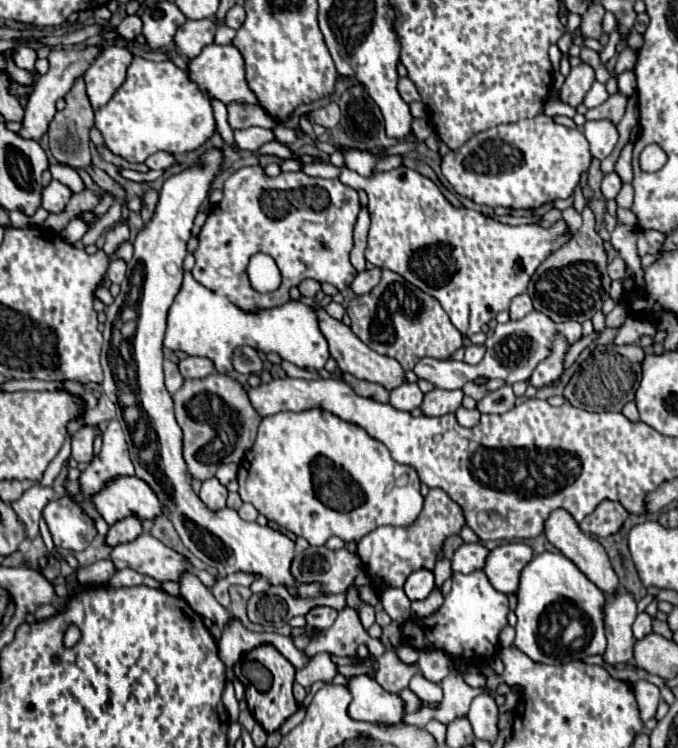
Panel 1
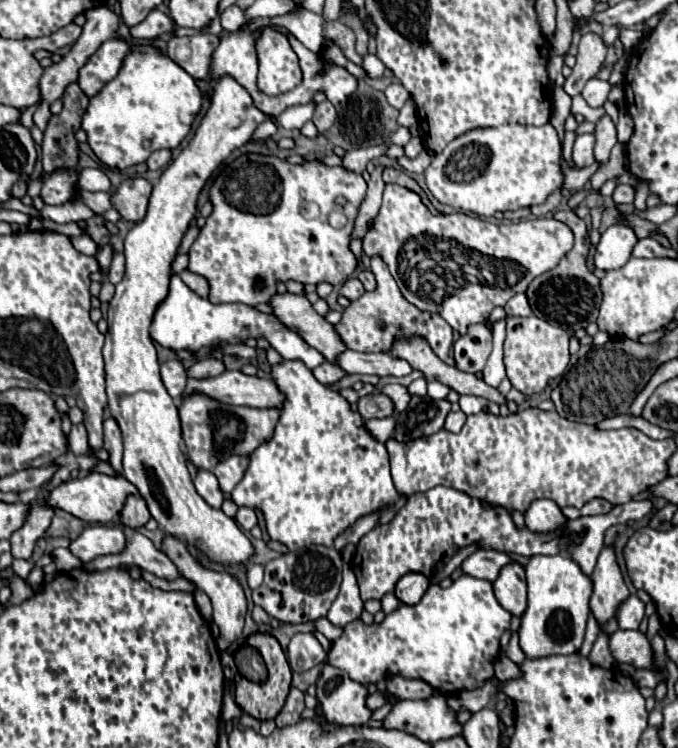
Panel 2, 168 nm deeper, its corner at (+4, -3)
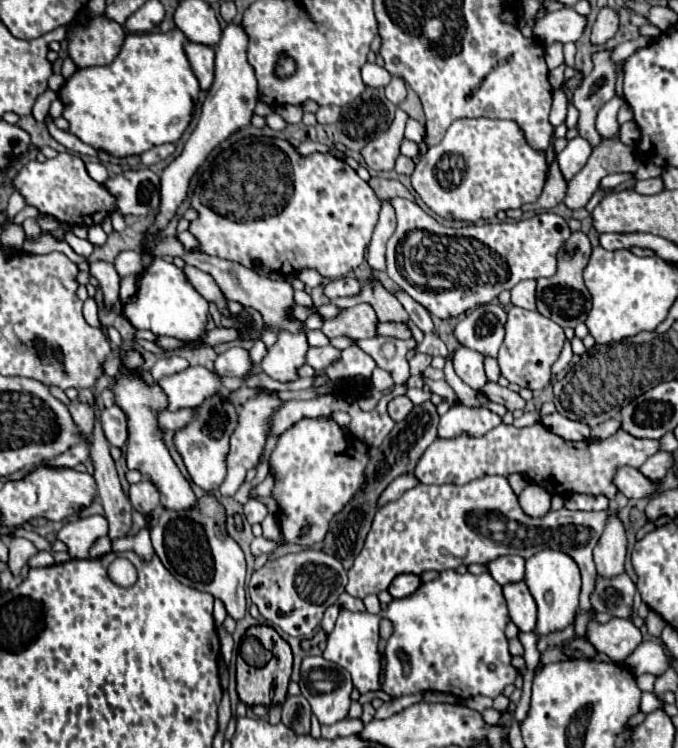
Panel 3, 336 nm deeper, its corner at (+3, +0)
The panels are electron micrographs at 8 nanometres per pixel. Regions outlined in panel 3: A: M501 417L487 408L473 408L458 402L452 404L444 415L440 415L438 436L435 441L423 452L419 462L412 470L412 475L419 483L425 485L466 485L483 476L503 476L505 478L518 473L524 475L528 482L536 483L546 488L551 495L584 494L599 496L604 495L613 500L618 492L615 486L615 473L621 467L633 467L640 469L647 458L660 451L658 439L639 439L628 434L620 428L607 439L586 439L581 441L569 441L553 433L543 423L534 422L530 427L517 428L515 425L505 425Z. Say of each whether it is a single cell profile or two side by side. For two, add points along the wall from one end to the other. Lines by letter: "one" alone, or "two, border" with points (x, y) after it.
A: two, border (501, 423), (476, 437), (468, 433), (462, 433), (454, 437), (438, 437)

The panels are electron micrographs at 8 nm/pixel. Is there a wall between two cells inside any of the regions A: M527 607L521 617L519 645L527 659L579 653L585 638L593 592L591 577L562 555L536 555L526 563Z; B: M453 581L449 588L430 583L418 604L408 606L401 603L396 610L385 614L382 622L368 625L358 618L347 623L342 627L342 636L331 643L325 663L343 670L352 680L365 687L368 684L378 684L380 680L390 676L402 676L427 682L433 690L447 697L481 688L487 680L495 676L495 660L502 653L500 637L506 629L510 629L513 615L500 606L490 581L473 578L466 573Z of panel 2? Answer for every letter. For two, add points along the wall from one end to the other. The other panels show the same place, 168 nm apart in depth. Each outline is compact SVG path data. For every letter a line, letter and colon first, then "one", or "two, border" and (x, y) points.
A: one
B: one

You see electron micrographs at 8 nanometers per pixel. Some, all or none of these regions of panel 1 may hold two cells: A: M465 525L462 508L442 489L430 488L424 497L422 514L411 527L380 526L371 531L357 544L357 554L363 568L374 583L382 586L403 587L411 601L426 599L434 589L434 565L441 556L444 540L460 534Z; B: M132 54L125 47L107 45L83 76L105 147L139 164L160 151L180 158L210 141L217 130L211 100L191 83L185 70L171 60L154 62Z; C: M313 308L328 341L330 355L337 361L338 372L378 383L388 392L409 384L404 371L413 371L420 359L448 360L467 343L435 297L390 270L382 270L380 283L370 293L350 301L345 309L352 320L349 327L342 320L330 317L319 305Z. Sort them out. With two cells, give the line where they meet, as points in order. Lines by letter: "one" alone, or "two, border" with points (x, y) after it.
A: two, border (431, 571), (427, 568), (414, 570), (405, 579), (403, 586)
B: two, border (133, 56), (127, 66), (126, 76), (120, 86), (101, 107), (95, 110)
C: two, border (349, 326), (373, 350), (380, 354), (392, 356), (405, 369)

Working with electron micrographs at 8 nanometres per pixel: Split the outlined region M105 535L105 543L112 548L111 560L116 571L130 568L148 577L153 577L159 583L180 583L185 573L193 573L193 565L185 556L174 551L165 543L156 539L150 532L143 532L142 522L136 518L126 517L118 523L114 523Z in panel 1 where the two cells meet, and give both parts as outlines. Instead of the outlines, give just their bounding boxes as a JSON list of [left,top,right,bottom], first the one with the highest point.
[[105,517,143,548],[111,532,193,583]]

